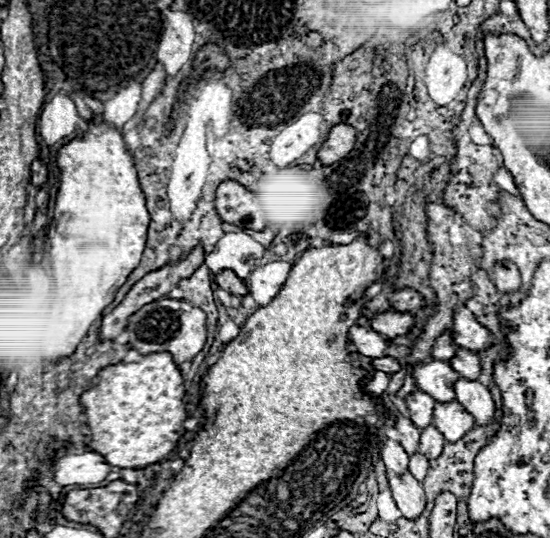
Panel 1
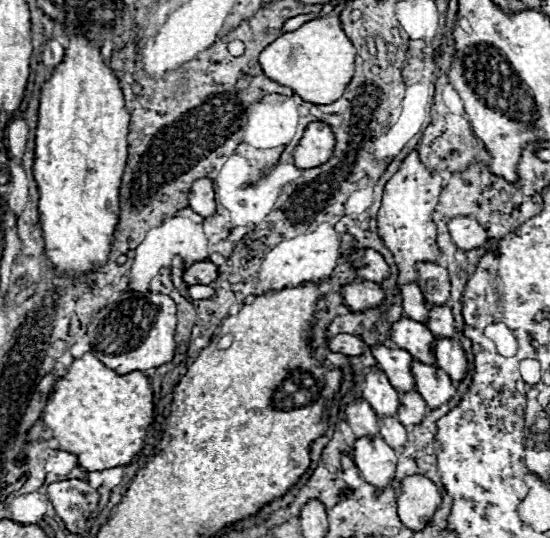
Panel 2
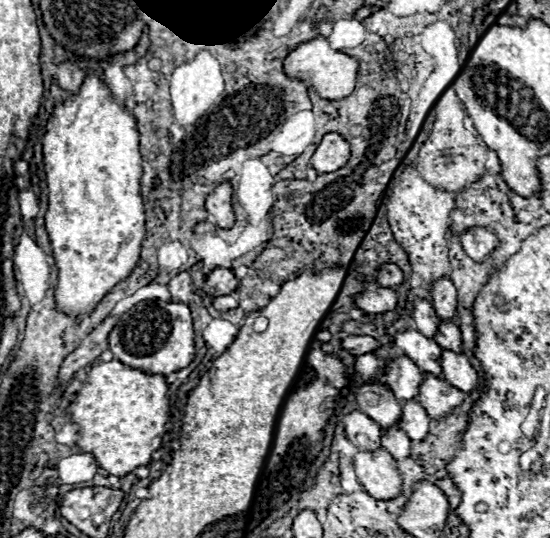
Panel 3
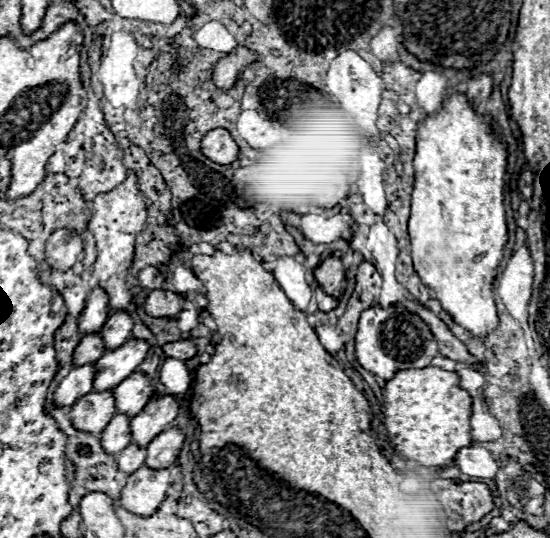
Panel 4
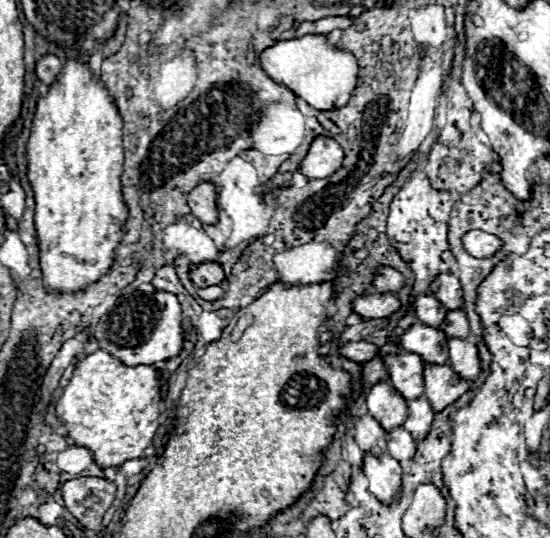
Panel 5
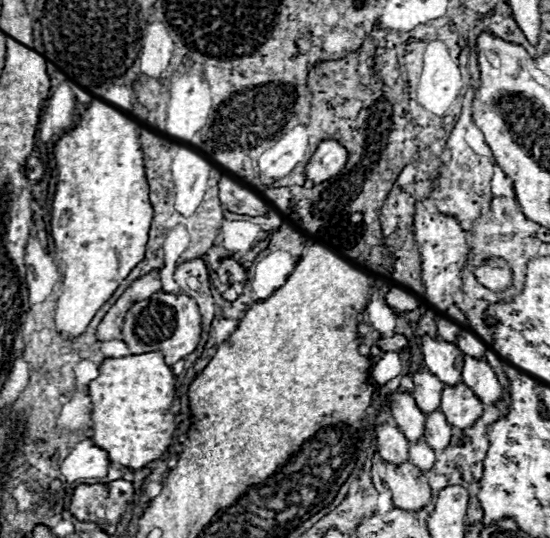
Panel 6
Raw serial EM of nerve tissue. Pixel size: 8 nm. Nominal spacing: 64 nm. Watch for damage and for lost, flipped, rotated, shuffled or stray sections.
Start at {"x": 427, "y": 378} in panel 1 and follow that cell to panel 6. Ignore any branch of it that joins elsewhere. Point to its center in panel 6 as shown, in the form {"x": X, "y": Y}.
{"x": 444, "y": 359}

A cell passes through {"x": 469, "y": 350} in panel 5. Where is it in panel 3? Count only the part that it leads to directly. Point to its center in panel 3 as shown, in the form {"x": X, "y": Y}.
{"x": 458, "y": 371}

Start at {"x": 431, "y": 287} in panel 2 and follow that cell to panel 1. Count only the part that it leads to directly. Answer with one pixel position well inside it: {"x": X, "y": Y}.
{"x": 470, "y": 336}

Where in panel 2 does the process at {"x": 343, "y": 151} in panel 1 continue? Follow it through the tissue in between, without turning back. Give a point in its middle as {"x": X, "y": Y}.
{"x": 316, "y": 145}

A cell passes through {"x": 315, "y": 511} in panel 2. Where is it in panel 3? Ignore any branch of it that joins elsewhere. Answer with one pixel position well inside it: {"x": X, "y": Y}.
{"x": 307, "y": 530}

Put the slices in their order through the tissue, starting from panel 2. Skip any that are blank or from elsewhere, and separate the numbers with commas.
2, 5, 3, 4, 6, 1

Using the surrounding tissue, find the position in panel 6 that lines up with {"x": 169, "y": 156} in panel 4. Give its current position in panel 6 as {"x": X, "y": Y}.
{"x": 374, "y": 169}

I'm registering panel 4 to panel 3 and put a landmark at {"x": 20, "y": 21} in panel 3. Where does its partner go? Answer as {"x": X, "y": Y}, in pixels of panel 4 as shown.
{"x": 535, "y": 22}

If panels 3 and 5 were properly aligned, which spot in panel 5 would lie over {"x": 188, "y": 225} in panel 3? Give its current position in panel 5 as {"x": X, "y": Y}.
{"x": 177, "y": 224}

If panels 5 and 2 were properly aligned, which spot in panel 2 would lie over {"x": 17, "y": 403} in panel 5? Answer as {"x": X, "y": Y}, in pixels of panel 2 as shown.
{"x": 12, "y": 408}

